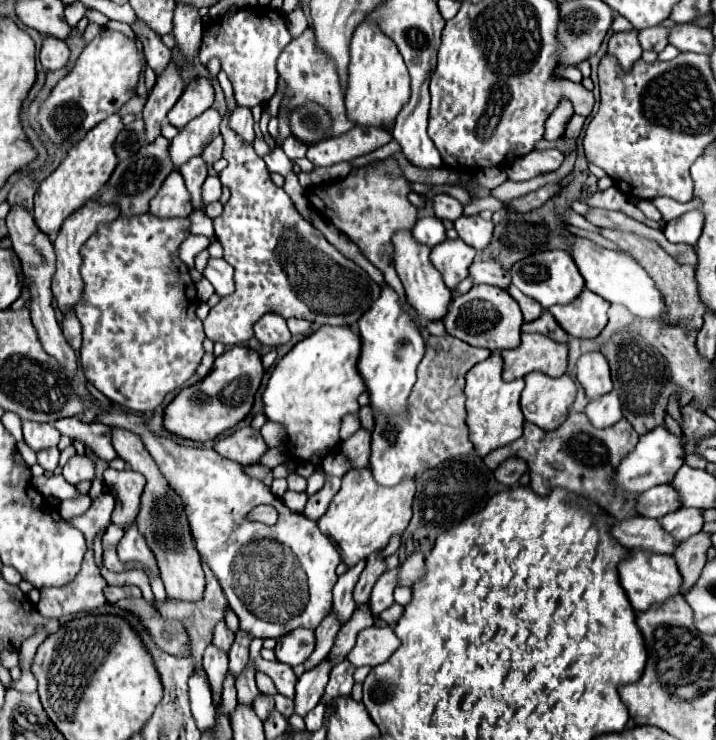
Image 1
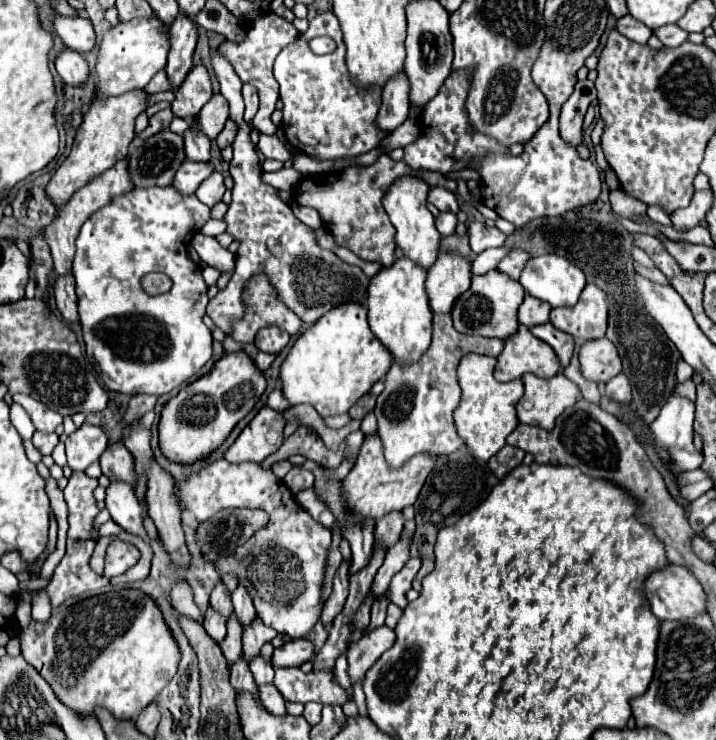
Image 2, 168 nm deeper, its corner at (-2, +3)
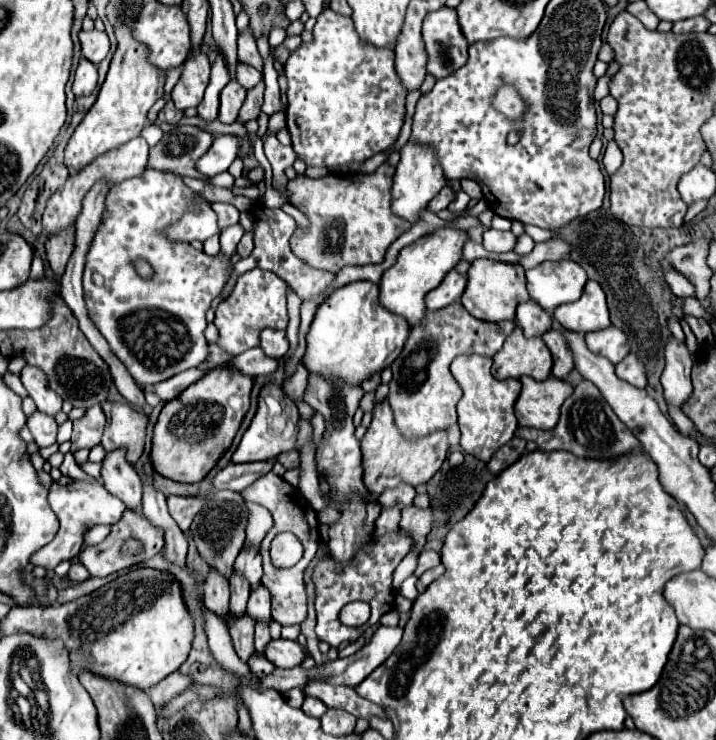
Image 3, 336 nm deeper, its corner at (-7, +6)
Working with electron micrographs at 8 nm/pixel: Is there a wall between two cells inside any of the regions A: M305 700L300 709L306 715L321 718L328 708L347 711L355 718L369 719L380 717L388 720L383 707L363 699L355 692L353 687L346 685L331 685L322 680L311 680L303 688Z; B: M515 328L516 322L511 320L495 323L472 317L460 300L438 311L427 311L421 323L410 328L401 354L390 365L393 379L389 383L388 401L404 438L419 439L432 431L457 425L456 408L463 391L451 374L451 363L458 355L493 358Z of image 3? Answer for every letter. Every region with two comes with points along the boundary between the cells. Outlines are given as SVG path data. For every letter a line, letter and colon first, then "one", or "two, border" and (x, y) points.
A: two, border (306, 696), (308, 694), (316, 696), (327, 708)
B: one

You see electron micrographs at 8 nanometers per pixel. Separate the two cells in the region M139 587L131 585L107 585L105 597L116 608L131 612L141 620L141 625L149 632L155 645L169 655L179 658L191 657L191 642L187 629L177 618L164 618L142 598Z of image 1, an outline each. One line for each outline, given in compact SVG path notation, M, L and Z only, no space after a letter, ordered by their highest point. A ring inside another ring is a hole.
M107 585L105 597L112 605L127 598L142 598L139 587L131 585Z
M127 598L117 601L114 606L137 616L155 645L167 651L169 655L179 658L191 657L191 642L187 629L177 618L164 618L155 605L150 605L143 598Z

